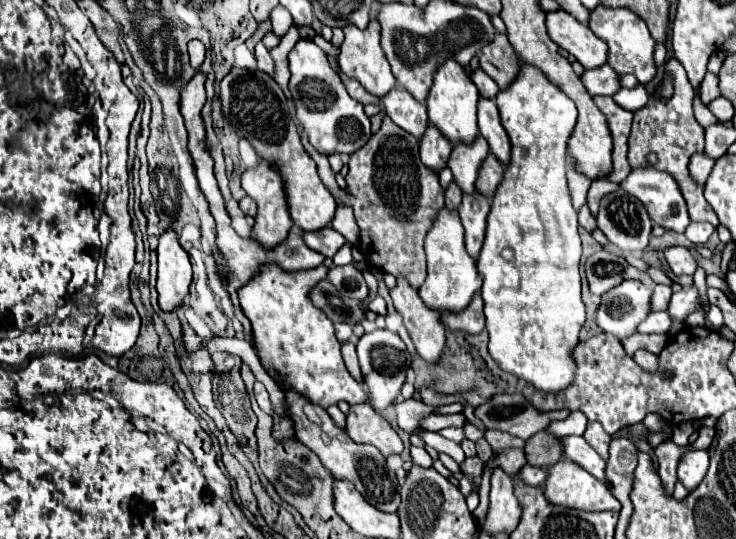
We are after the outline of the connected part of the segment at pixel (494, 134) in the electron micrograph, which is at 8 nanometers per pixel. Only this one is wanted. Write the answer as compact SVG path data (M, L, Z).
M485 98L479 100L477 120L479 120L479 132L487 140L491 154L495 154L495 158L503 166L507 166L511 160L511 144L505 128L501 126L495 100L485 100Z

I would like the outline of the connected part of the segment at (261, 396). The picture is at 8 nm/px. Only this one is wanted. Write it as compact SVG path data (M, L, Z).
M255 382L255 400L257 400L257 404L261 406L263 412L273 414L273 406L271 406L269 394L267 394L267 390L265 390L265 386L261 382Z

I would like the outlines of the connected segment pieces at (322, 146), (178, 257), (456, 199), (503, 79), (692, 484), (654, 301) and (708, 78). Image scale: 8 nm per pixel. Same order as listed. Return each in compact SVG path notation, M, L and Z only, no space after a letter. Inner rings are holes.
M299 40L289 52L289 90L297 108L297 122L307 134L311 146L321 154L353 154L369 138L369 118L363 112L363 104L351 98L341 78L331 70L327 54L313 40Z
M165 230L159 240L159 274L157 274L157 294L159 308L163 312L173 312L183 306L191 284L191 264L189 254L177 242L173 230Z
M451 182L449 188L445 190L445 208L447 208L447 210L459 210L461 198L463 198L461 190L455 186L455 182Z
M497 34L495 40L481 50L479 62L481 62L481 70L487 76L491 76L501 90L507 88L513 82L513 78L519 74L519 60L513 46L507 40L507 34Z
M693 450L693 454L685 454L683 462L679 462L677 476L679 476L681 484L691 492L705 478L707 466L709 466L709 454L707 454L707 450Z
M655 286L653 298L651 298L651 308L653 310L665 310L669 298L671 298L671 286Z
M711 72L705 74L705 78L703 78L703 82L701 82L701 98L703 98L705 104L709 104L713 98L719 96L719 86L717 86L717 82L719 82L719 80L717 80L715 74L711 74Z

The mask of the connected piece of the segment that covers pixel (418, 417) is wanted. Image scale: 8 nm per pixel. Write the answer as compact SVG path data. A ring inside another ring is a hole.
M403 400L395 404L397 410L397 424L399 428L411 432L415 424L419 424L423 418L427 418L436 406L423 404L421 400Z

